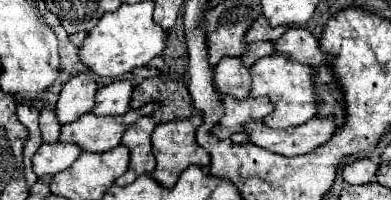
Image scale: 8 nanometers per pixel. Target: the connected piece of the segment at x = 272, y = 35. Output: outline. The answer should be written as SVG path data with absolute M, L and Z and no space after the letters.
M258 17L246 31L246 43L250 41L276 41L288 27L270 27L266 17Z

